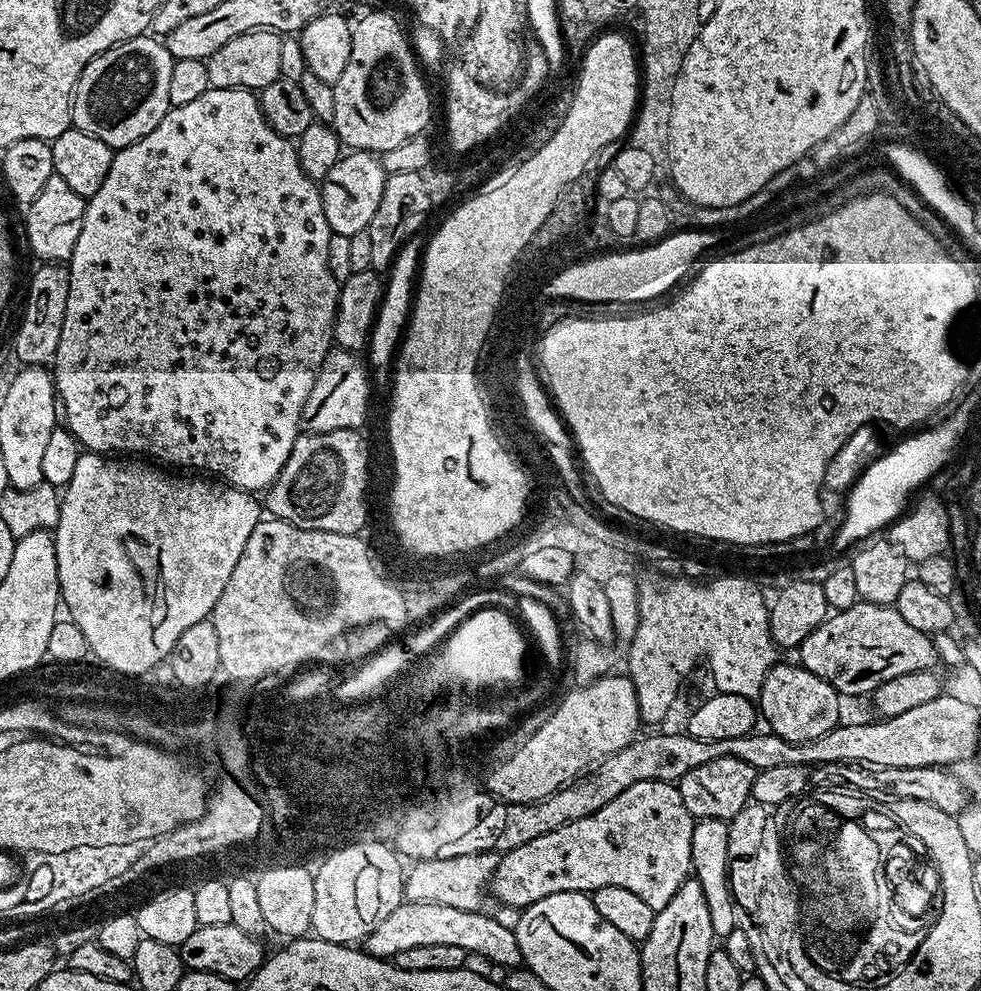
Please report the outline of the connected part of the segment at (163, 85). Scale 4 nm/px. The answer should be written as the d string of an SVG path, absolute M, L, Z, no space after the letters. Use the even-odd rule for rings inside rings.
M152 34L135 36L129 40L123 40L121 46L124 50L114 50L113 48L106 50L101 56L95 56L95 58L84 67L84 72L80 76L80 81L76 84L76 91L72 97L72 124L78 130L85 132L87 128L94 128L94 124L88 124L86 92L88 92L88 88L92 86L92 82L100 76L100 72L104 72L106 66L108 66L112 60L116 60L116 58L122 56L122 54L128 58L128 54L130 54L130 60L128 60L128 64L126 64L128 68L130 68L130 66L140 68L140 64L142 64L142 68L154 68L154 80L150 80L150 78L144 80L144 82L138 80L140 84L146 84L146 82L148 82L148 86L150 86L150 84L154 86L152 92L148 92L148 102L144 102L140 108L136 108L136 112L128 118L128 124L116 126L114 130L104 130L101 141L109 144L113 150L119 150L130 146L134 142L138 142L146 134L150 134L150 130L154 130L154 126L158 126L158 122L162 122L162 118L170 107L170 70L174 63L172 56L168 53L167 43L161 42ZM132 58L134 58L134 62L132 62Z

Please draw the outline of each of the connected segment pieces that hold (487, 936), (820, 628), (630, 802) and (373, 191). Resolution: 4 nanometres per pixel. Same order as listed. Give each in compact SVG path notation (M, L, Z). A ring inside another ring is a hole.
M405 902L397 906L386 922L378 922L378 926L374 926L374 930L362 942L362 948L370 956L395 958L398 950L411 950L414 946L462 946L462 950L482 954L503 968L515 970L521 967L515 931L502 926L495 915L487 916L485 912L454 909L453 906L440 904Z
M858 602L841 612L833 611L801 642L798 655L799 667L830 682L844 698L867 697L890 679L911 672L926 672L938 664L932 637L909 626L896 607L867 602Z
M647 780L622 790L614 802L606 802L602 810L586 818L578 818L569 824L558 826L549 833L534 838L525 845L503 853L497 868L491 875L490 892L497 896L499 903L519 910L529 908L534 902L550 894L582 892L591 894L602 886L622 886L638 894L646 906L662 909L678 894L684 881L693 871L691 862L691 834L694 818L682 802L682 794L675 783L666 780Z
M352 150L334 162L334 170L320 184L322 210L332 233L349 237L367 229L378 202L382 202L385 179L386 169L379 155Z

